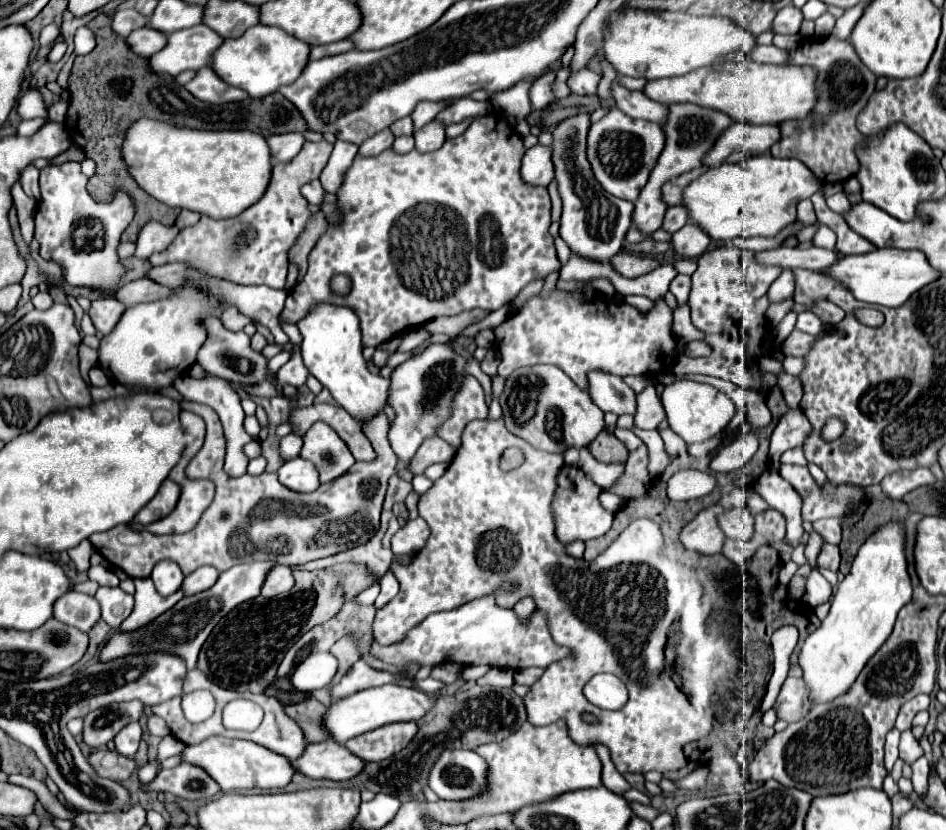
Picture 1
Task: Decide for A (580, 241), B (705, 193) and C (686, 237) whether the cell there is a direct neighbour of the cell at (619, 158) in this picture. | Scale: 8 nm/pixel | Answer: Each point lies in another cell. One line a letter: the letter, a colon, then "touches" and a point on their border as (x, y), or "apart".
A: touches (594, 174)
B: apart
C: apart

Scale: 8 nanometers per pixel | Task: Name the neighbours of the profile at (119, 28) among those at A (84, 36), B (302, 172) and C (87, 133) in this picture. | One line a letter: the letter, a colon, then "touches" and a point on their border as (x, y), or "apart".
A: apart
B: apart
C: touches (114, 31)

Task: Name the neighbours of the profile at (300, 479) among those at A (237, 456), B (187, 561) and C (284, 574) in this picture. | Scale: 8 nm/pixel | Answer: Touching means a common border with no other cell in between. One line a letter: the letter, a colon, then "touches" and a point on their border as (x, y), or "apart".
A: apart
B: touches (293, 489)
C: apart

